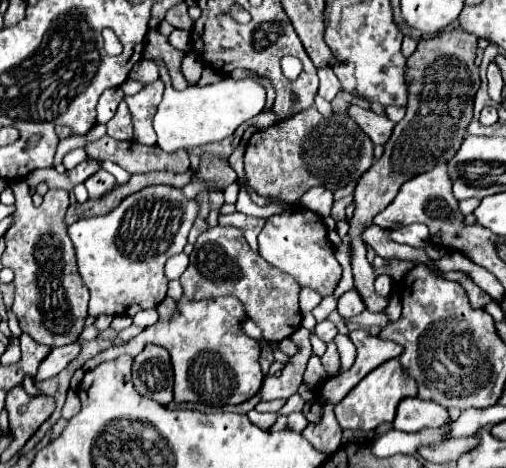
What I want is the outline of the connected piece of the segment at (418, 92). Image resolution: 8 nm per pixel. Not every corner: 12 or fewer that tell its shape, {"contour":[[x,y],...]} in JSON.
{"contour":[[455,25],[407,59],[409,105],[355,187],[355,289],[385,313],[361,231],[399,187],[447,163],[479,89]]}

